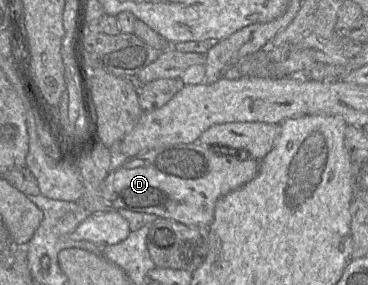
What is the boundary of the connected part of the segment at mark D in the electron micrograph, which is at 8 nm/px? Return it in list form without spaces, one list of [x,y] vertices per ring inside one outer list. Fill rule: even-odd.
[[[197,140],[189,144],[173,144],[149,149],[126,161],[115,162],[115,168],[102,184],[102,196],[106,200],[106,205],[154,214],[189,226],[209,226],[214,218],[217,201],[254,179],[260,164],[260,161],[255,159],[239,159],[235,149],[228,151],[222,147],[217,150],[218,152],[214,152],[208,145],[203,145]]]

